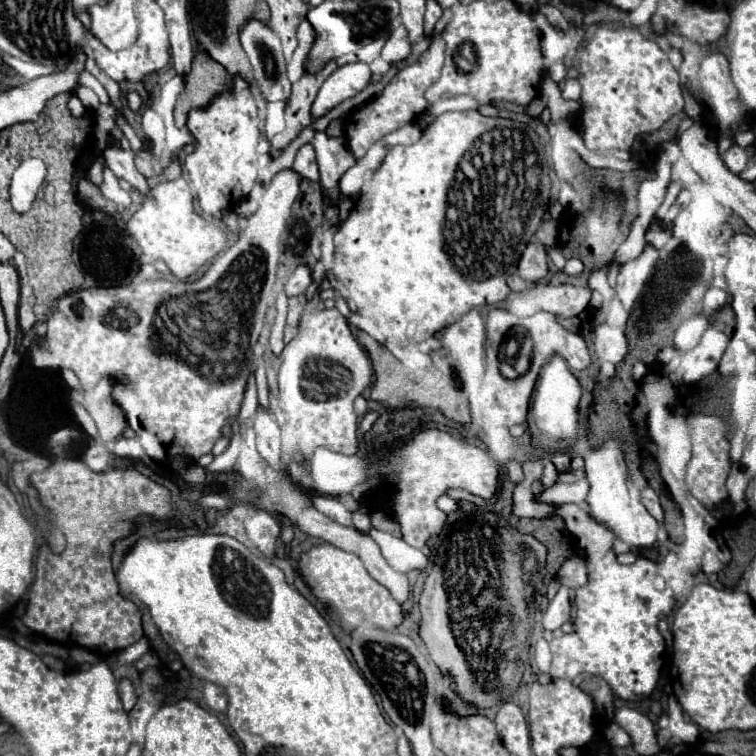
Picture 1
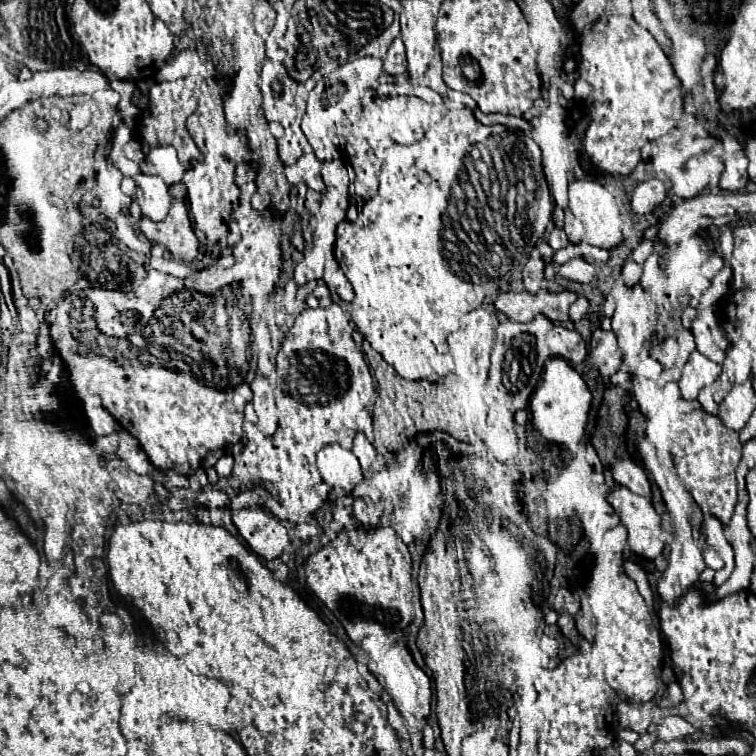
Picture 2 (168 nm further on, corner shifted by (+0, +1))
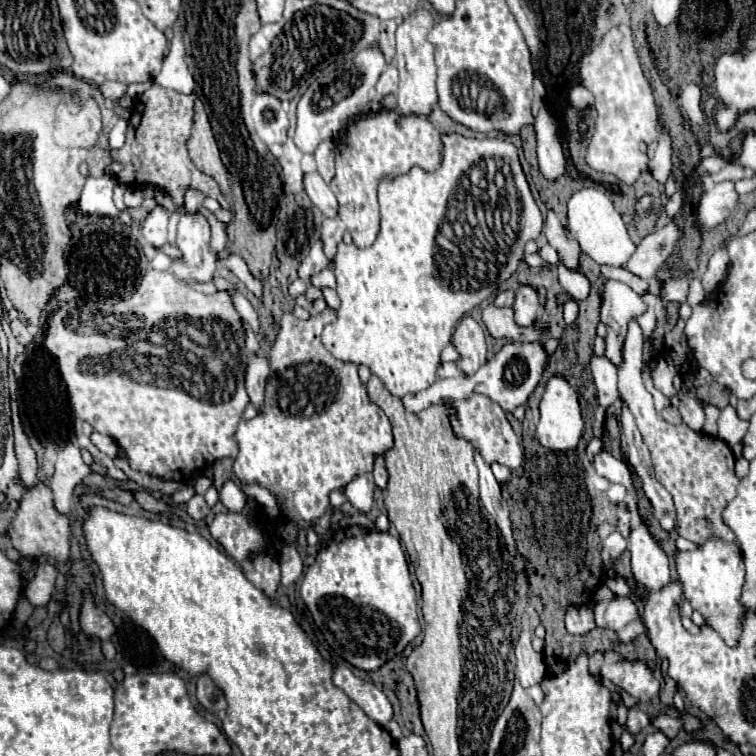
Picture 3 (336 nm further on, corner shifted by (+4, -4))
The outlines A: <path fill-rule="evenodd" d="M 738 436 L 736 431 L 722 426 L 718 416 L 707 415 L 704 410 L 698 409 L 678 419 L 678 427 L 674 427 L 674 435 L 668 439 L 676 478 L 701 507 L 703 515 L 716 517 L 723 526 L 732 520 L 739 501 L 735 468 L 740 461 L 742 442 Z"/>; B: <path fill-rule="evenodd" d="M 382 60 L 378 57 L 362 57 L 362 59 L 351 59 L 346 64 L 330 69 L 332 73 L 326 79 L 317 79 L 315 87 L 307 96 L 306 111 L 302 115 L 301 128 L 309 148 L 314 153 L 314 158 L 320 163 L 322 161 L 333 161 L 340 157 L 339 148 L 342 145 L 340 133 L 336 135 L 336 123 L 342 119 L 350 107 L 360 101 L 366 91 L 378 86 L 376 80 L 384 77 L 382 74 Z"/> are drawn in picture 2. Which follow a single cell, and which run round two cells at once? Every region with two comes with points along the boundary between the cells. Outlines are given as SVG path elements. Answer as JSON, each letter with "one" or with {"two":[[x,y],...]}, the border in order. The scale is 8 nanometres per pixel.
{"A":"one","B":"one"}

